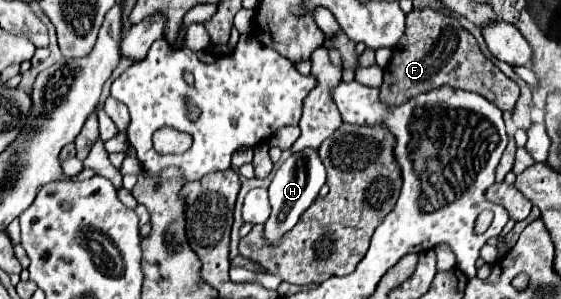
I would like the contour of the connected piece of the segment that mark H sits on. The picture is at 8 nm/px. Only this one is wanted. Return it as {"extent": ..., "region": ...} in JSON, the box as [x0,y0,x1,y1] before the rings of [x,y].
{"extent":[264,149,326,245],"region":[[[304,149],[286,159],[286,163],[280,165],[276,171],[272,183],[270,183],[270,205],[272,213],[270,219],[264,223],[264,239],[268,245],[278,245],[280,239],[298,223],[300,215],[314,203],[318,197],[318,191],[322,189],[326,181],[326,169],[322,161],[318,159],[318,151]]]}

